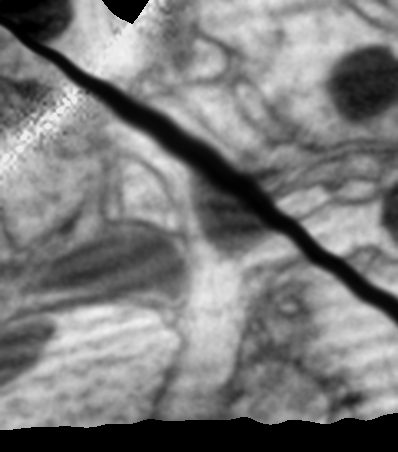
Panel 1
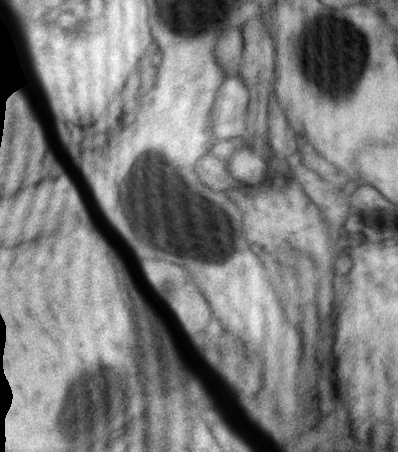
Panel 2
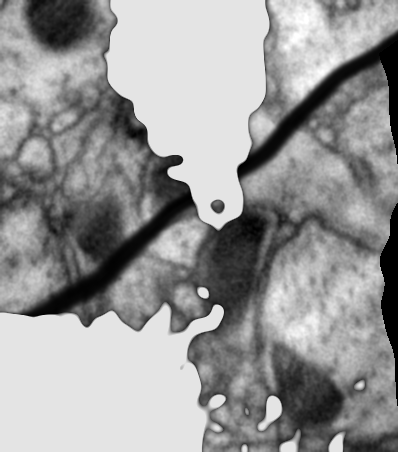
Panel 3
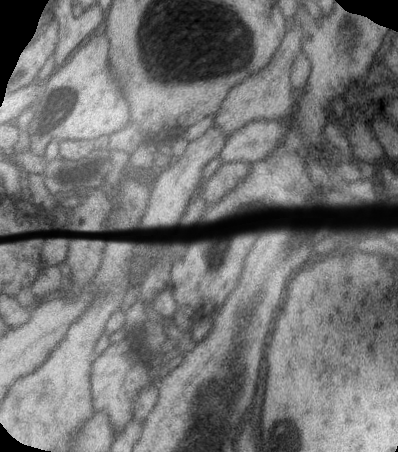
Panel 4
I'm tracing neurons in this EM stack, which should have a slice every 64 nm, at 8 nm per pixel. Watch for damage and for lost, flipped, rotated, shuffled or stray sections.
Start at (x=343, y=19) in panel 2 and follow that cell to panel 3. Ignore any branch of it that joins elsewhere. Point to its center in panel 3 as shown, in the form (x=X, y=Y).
(x=51, y=41)

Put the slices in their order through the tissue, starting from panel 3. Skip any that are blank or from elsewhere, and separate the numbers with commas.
3, 1, 2, 4

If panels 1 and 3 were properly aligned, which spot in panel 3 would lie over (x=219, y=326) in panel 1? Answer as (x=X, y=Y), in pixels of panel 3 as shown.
(x=303, y=163)

